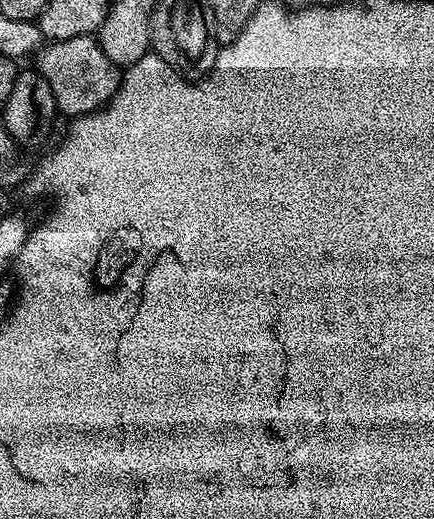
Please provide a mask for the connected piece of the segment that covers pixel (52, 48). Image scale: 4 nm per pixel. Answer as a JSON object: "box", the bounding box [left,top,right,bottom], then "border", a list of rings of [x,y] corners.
{"box":[37,35,121,118],"border":[[[94,35],[52,40],[38,53],[37,59],[39,59],[38,72],[45,78],[45,82],[49,82],[49,90],[53,90],[56,109],[62,115],[64,112],[67,118],[78,118],[87,116],[90,112],[98,112],[107,107],[107,104],[117,94],[121,79],[120,65],[114,64],[105,54],[105,50],[101,50],[99,41]]]}

